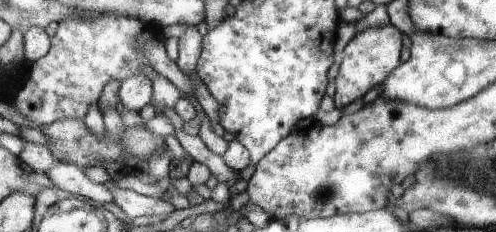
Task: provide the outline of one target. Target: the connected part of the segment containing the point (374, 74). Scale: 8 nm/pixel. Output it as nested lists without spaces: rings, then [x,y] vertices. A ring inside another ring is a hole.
[[[393,24],[383,28],[367,28],[351,40],[342,55],[339,75],[336,79],[336,94],[333,96],[334,108],[342,109],[367,95],[375,86],[383,84],[389,74],[401,66],[403,51],[403,32]]]

